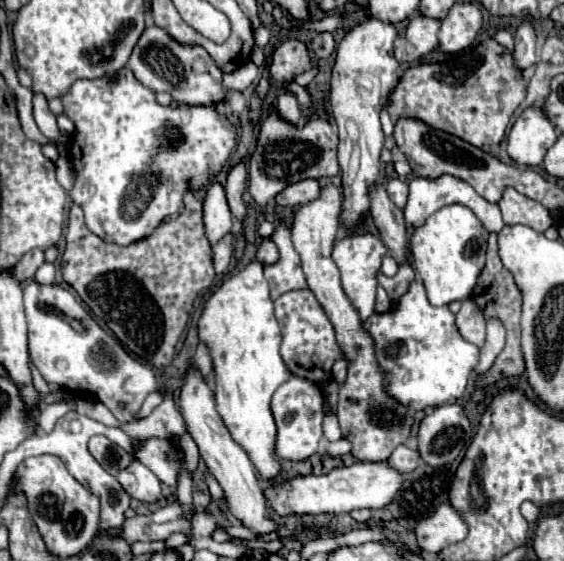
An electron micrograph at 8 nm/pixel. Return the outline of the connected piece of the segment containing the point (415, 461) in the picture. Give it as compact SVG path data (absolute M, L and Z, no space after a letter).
M401 445L391 453L387 463L399 473L409 473L419 465L419 453L415 453L415 449L409 449L409 447Z

